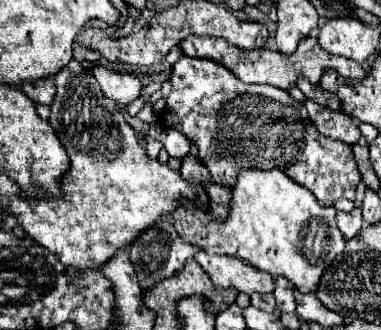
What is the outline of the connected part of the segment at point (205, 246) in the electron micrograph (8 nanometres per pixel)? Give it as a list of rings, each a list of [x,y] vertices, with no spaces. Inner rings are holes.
[[[243,168],[231,188],[229,216],[215,218],[197,208],[175,208],[175,230],[183,240],[211,254],[229,254],[273,276],[285,276],[299,292],[315,292],[323,270],[343,252],[345,238],[335,224],[337,210],[321,206],[313,192],[297,184],[283,170]]]

